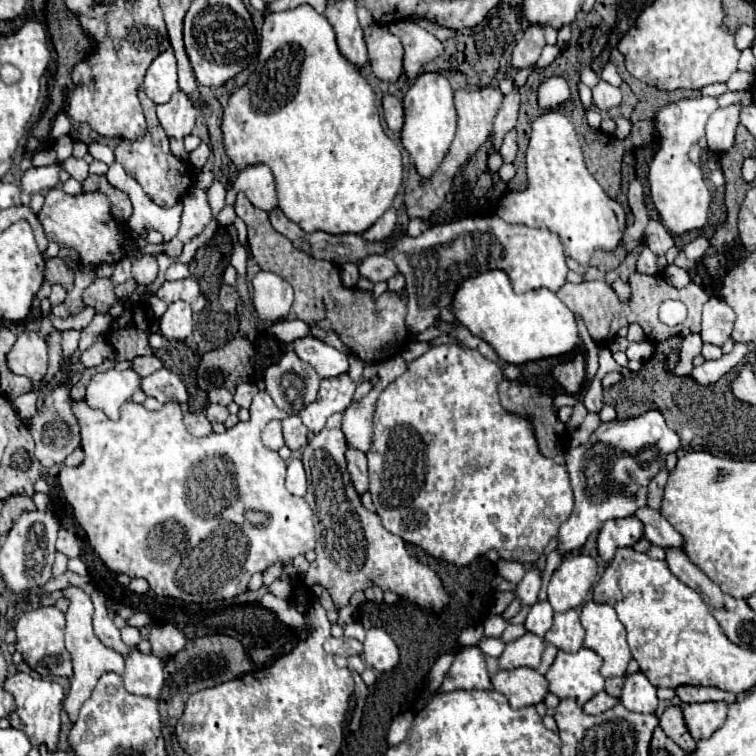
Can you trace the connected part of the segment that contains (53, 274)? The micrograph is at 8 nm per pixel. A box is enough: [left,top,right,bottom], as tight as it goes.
[45,257,73,291]

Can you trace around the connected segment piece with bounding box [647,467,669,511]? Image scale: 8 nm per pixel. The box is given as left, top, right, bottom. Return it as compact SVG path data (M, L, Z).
M663 467L661 469L661 473L657 475L657 477L653 477L653 481L651 481L651 485L649 485L649 497L647 497L647 505L651 507L651 509L655 509L655 511L659 511L661 509L661 501L663 501L663 487L665 487L665 483L667 483L667 469Z

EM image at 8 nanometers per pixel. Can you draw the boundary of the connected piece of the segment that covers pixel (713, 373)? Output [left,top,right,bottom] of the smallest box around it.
[691,343,749,385]

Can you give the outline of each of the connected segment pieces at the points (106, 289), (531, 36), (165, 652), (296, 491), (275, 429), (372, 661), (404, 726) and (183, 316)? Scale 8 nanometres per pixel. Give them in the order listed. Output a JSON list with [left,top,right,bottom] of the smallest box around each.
[[83,279,115,313],[511,25,545,69],[149,624,187,657],[285,457,307,497],[263,421,285,451],[363,627,399,671],[387,713,413,745],[159,301,193,341]]

